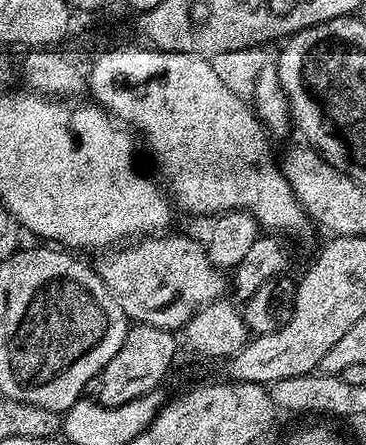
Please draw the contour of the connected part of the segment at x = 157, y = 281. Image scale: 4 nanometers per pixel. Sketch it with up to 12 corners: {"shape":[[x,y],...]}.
{"shape":[[151,234],[98,277],[127,321],[185,329],[228,280],[205,243]]}

